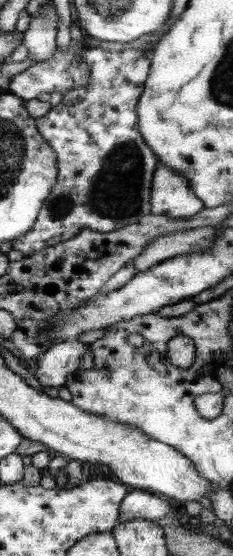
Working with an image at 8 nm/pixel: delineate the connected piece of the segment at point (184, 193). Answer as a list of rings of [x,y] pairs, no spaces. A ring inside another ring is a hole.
[[[158,162],[151,182],[150,204],[152,214],[166,215],[172,219],[189,219],[205,207],[189,187],[188,179],[185,176],[179,175],[175,170]]]

